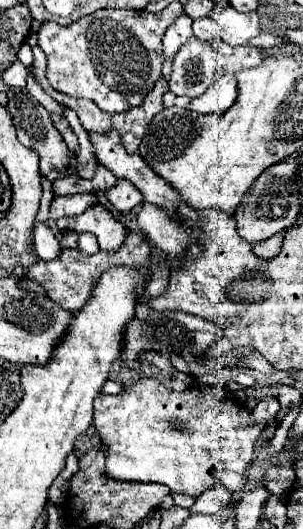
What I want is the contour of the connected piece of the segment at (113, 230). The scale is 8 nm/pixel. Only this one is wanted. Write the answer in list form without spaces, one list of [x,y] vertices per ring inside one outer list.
[[[93,205],[81,215],[73,217],[61,217],[57,219],[57,227],[61,231],[89,231],[97,237],[101,251],[117,251],[119,245],[125,239],[125,227],[119,219],[113,217],[113,213],[103,205]]]

